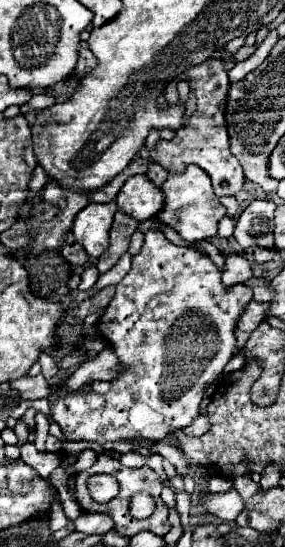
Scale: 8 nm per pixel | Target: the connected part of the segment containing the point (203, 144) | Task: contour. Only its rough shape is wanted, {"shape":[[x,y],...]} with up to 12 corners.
{"shape":[[224,62],[186,72],[196,112],[150,148],[170,174],[196,164],[216,196],[244,186],[230,152]]}

